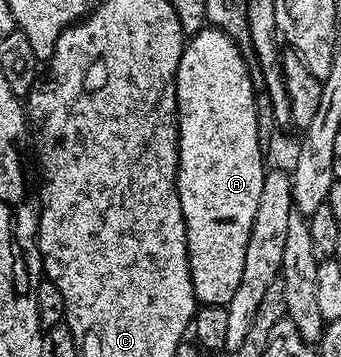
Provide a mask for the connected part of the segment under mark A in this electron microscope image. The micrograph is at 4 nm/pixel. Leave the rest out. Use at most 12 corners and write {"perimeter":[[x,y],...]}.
{"perimeter":[[225,32],[175,77],[193,292],[227,307],[265,173],[256,89]]}

